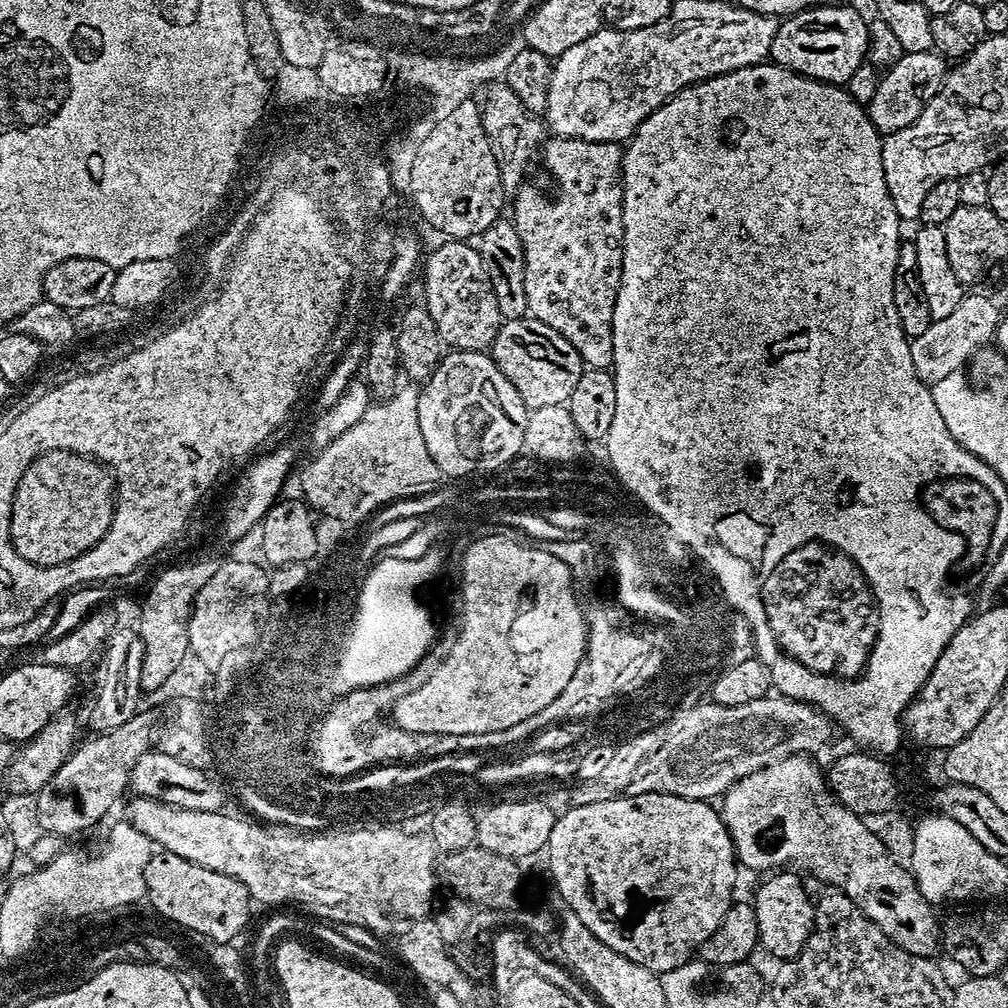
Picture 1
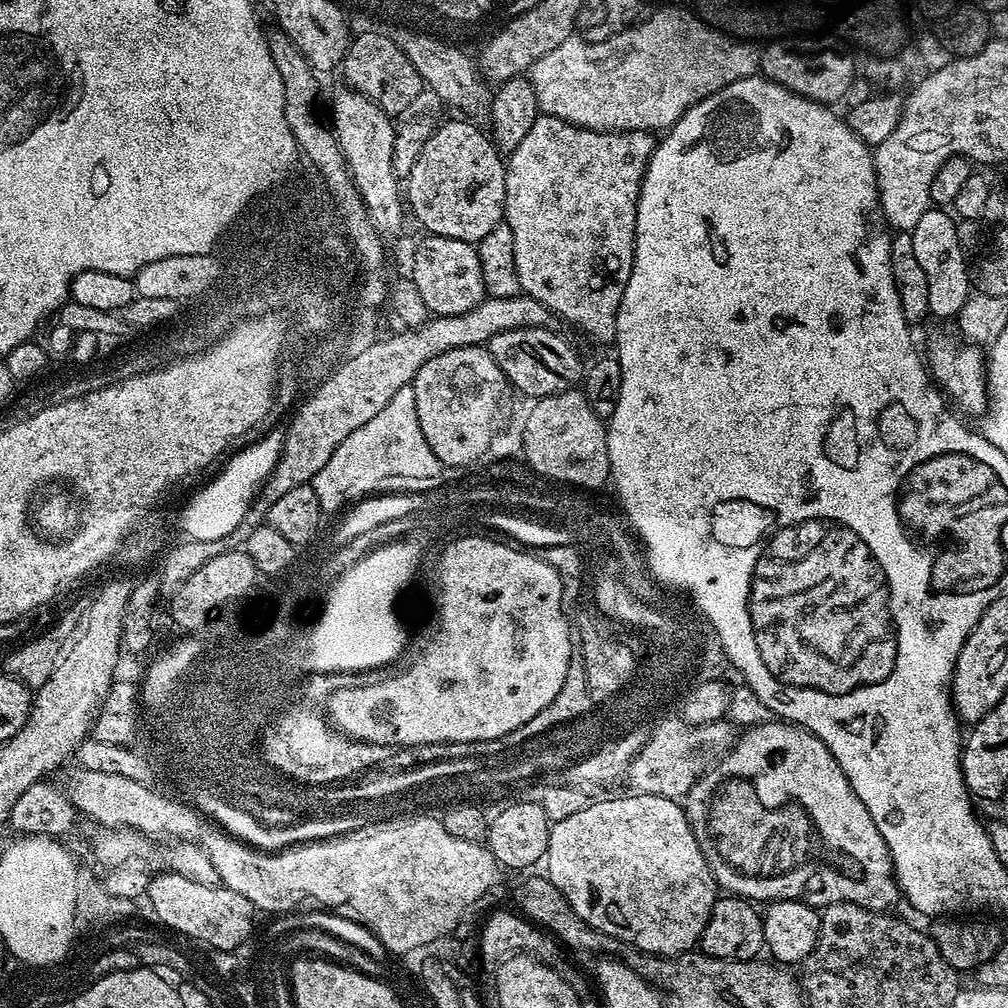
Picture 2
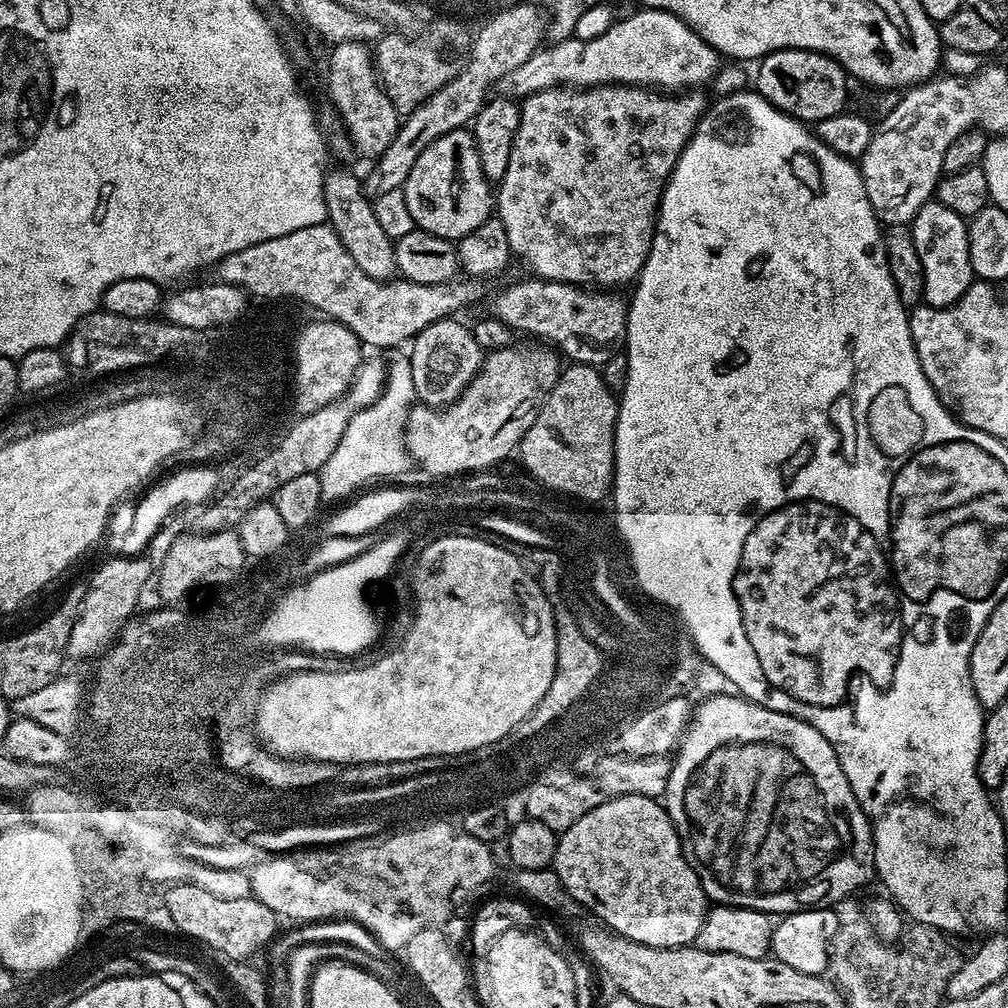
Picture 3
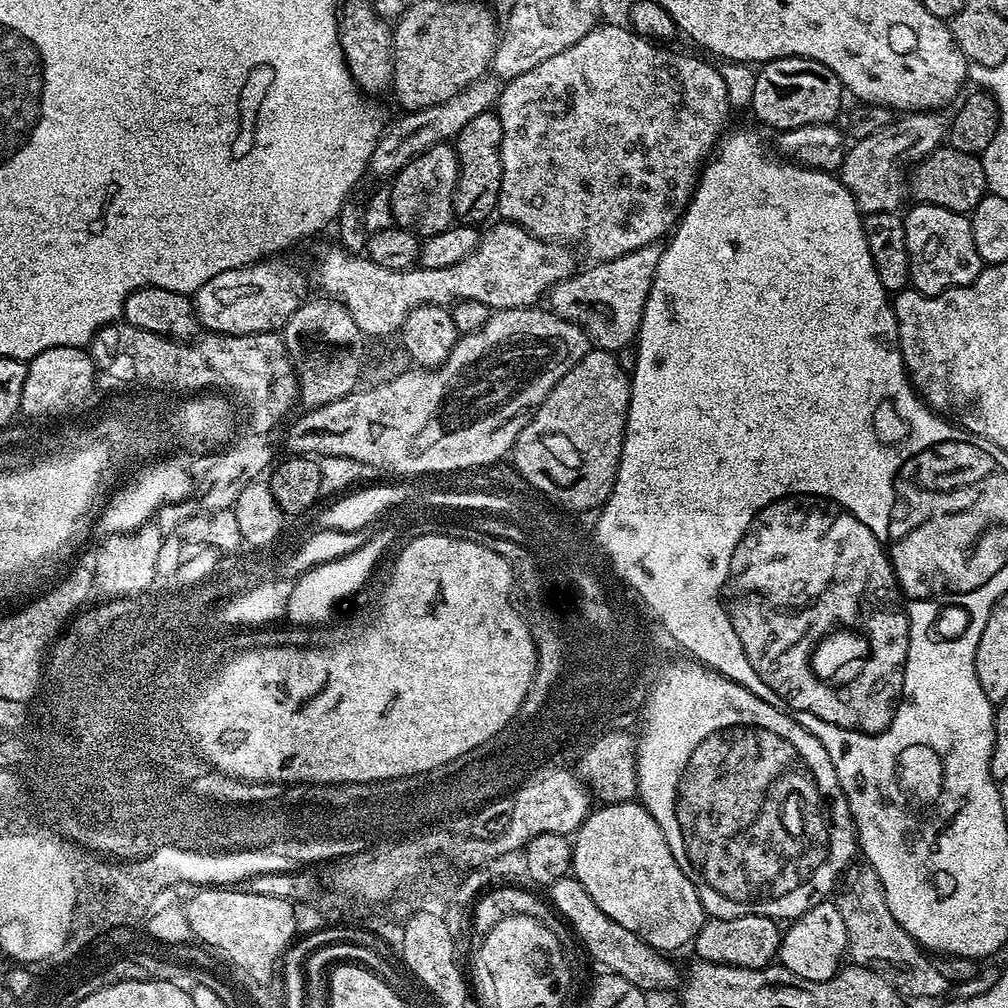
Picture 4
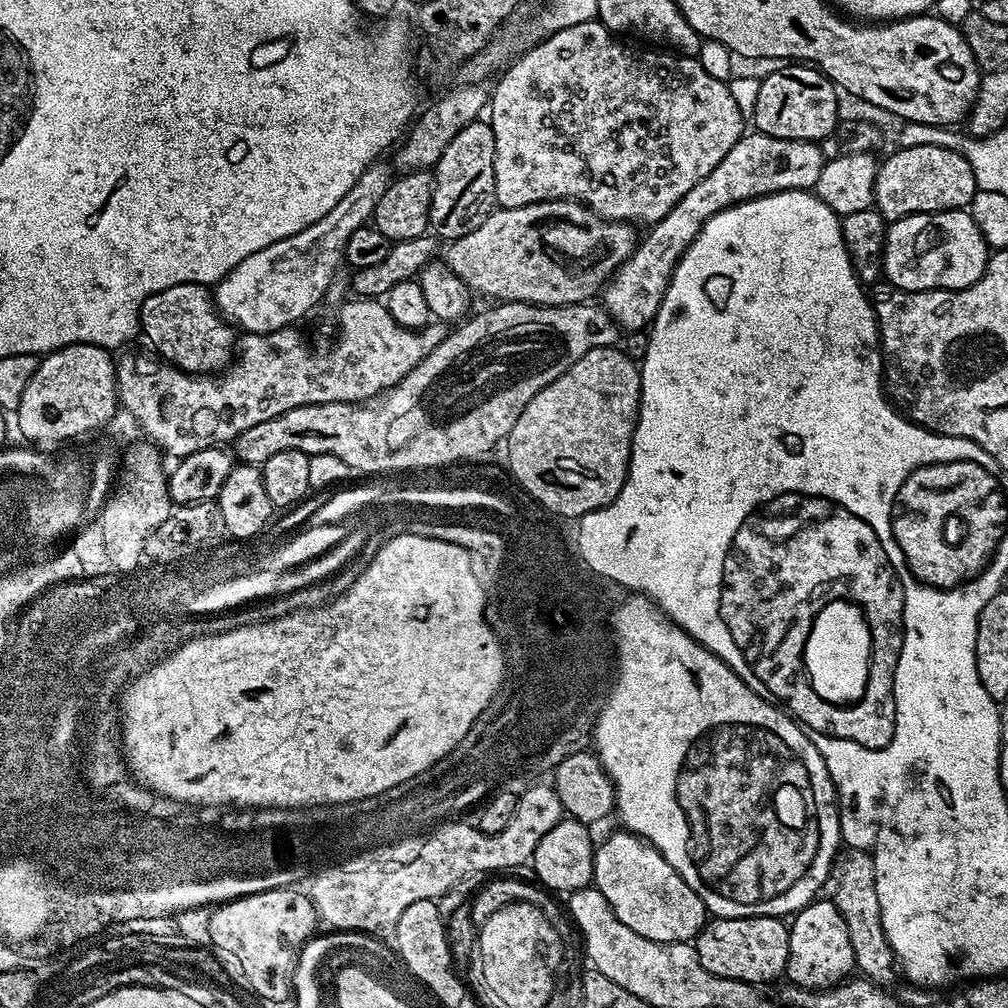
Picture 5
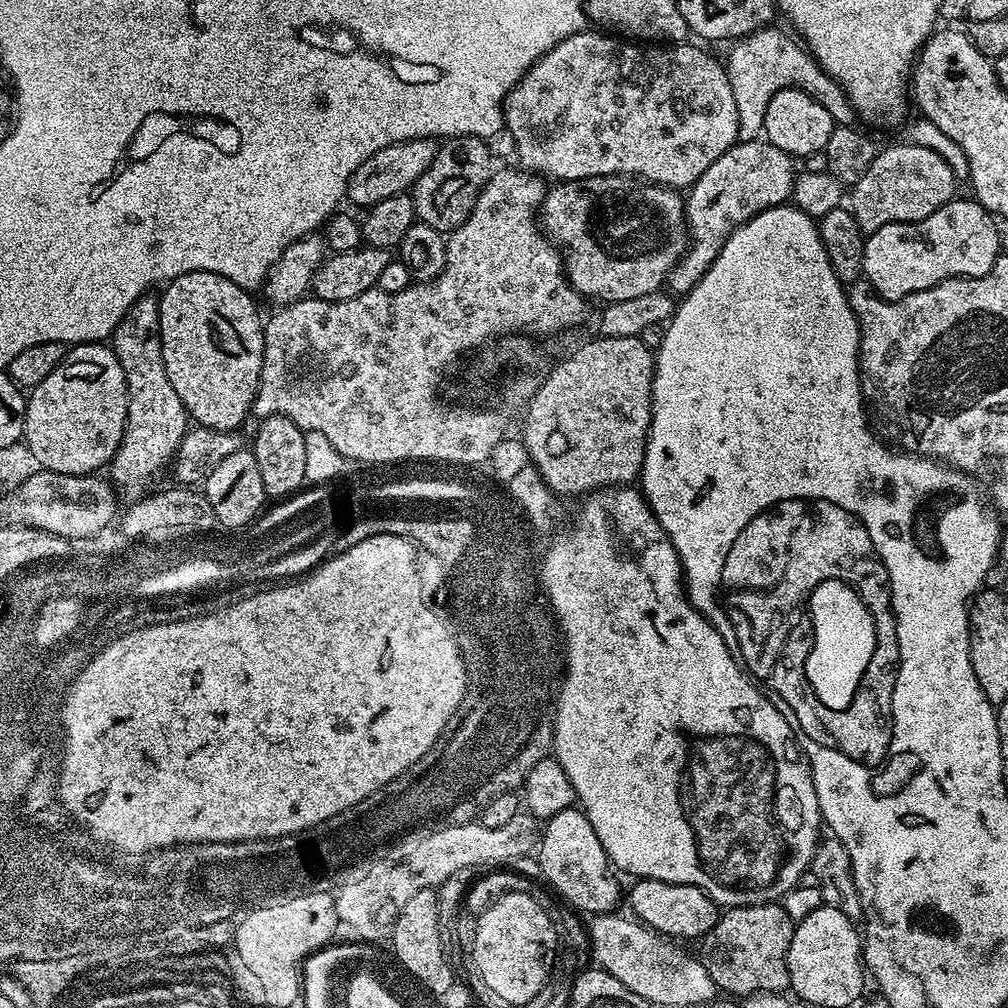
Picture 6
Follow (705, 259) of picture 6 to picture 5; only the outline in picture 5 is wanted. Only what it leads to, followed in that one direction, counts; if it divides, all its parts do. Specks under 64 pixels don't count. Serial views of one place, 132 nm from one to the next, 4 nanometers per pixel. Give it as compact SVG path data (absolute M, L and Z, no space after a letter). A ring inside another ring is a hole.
M755 130L740 137L734 146L730 146L730 154L689 190L657 224L651 225L648 232L643 233L636 249L618 266L616 273L608 279L602 289L602 307L616 321L621 329L639 332L647 329L656 319L660 304L664 301L666 290L670 286L670 278L684 257L687 250L698 238L709 218L743 200L757 200L760 196L768 196L771 192L799 192L815 189L818 178L822 178L822 170L826 153L814 140L787 140L774 138Z

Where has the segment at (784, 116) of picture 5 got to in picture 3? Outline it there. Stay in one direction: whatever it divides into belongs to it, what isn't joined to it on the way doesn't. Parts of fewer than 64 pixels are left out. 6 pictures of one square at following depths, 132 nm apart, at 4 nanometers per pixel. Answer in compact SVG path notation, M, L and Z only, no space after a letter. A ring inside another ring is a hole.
M784 48L780 52L771 52L770 55L763 57L758 67L760 69L757 70L756 76L754 72L755 91L759 92L762 98L769 100L778 110L793 116L795 120L819 122L845 111L847 104L844 103L848 100L850 77L837 60L831 60L820 52L807 52L804 48Z

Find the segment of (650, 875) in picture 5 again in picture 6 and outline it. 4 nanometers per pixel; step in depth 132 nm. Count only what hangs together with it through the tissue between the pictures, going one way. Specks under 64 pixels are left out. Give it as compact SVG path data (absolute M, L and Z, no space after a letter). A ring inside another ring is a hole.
M637 879L633 884L636 885L632 893L626 896L626 900L632 903L631 915L665 938L703 938L707 932L712 931L722 915L716 901L709 898L701 888L689 884L667 884L661 880Z

